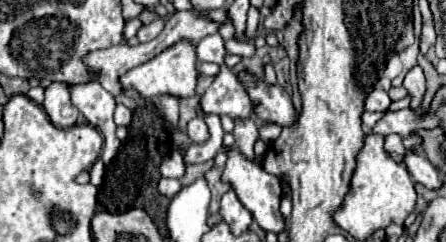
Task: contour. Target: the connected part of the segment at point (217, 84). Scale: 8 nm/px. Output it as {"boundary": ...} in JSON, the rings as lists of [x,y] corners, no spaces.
{"boundary":[[[223,64],[215,82],[207,88],[201,98],[199,110],[205,114],[225,114],[229,118],[251,118],[253,102],[245,86],[237,80],[235,74]]]}

